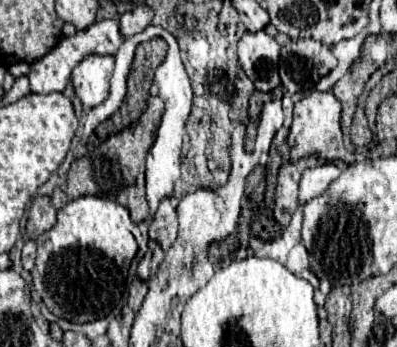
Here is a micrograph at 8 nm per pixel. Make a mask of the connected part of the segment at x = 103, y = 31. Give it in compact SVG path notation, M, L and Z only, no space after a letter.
M103 19L93 23L87 31L79 31L73 37L65 37L59 41L47 55L30 65L28 75L30 89L33 93L53 93L53 91L63 91L65 85L71 79L73 67L87 55L97 53L97 55L115 55L119 45L123 43L123 35L119 33L119 21L117 19Z

